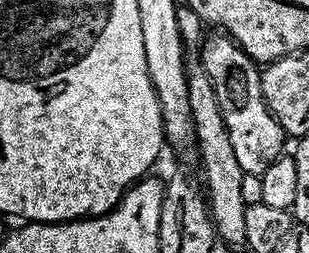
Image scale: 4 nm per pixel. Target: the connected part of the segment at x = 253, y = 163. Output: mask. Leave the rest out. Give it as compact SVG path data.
M208 34L201 44L201 62L205 73L211 78L217 105L221 105L221 117L225 117L225 129L229 129L233 153L243 174L263 176L265 169L269 169L269 165L273 165L273 161L277 161L284 154L285 132L273 117L261 91L260 64L250 59L230 35L211 34Z

